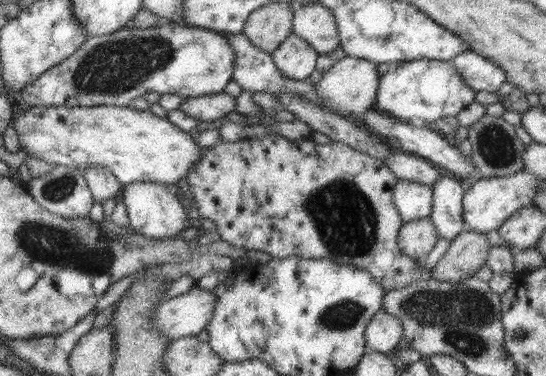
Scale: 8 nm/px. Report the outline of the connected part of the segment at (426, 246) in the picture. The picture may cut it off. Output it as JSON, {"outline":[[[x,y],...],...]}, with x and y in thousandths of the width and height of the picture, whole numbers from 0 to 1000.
{"outline":[[[786,577],[738,593],[731,614],[733,662],[762,691],[777,686],[795,662],[804,625]]]}

